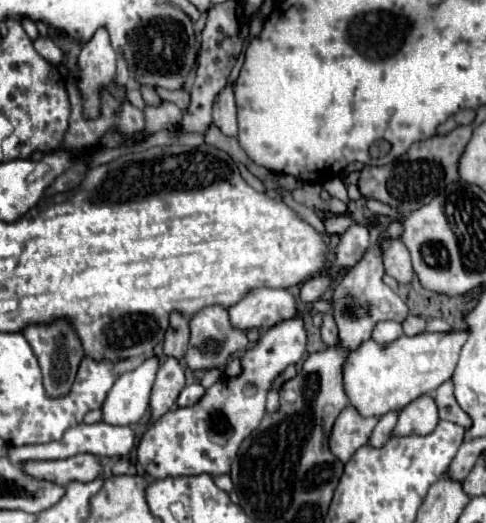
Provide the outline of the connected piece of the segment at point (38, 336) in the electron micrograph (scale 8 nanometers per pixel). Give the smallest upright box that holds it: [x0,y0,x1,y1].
[23,321,83,397]

